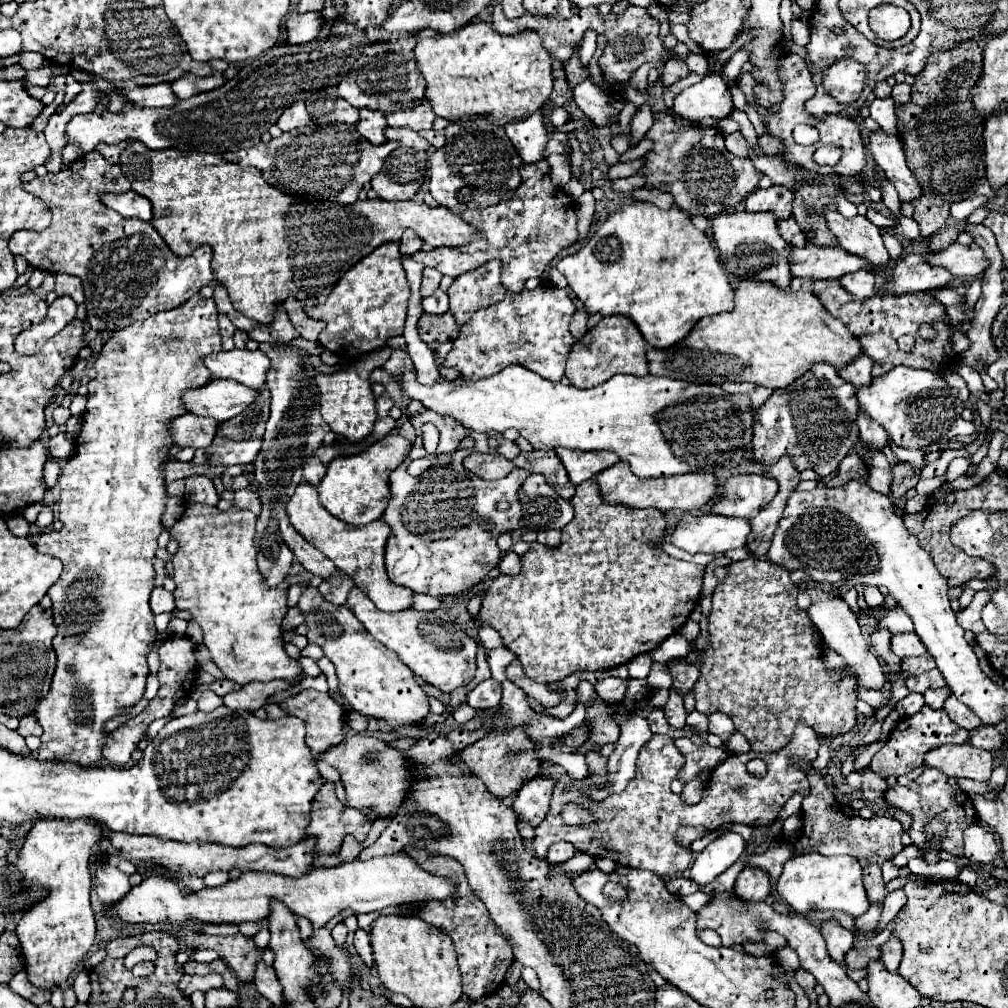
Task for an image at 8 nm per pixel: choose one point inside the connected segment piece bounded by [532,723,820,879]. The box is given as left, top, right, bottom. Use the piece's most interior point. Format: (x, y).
(636, 828)

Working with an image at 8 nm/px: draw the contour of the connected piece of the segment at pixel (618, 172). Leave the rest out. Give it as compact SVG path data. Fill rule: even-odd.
M644 159L618 163L618 165L610 167L610 171L608 171L608 175L606 175L606 177L608 177L610 181L614 181L614 179L618 179L618 177L630 177L630 175L634 175L634 173L636 173L636 169L642 169L642 165L644 165Z

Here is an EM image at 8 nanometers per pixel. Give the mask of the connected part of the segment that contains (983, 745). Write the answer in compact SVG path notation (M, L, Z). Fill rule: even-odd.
M980 727L972 731L970 737L970 745L980 747L980 749L988 749L988 751L996 751L1000 749L1004 743L1004 735L996 729L996 727Z

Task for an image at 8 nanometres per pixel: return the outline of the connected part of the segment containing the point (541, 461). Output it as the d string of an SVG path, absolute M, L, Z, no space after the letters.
M532 451L532 453L520 453L514 461L514 467L528 469L530 473L540 473L550 481L550 485L556 489L556 493L562 499L572 499L574 485L568 481L568 473L554 451Z

